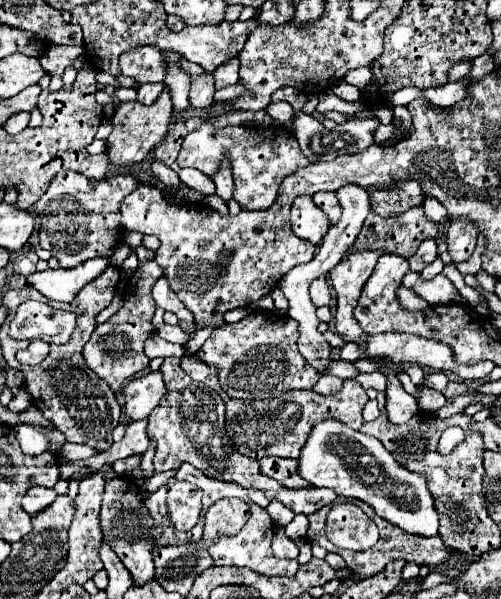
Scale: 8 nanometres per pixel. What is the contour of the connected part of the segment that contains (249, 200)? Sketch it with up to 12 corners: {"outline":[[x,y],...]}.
{"outline":[[284,126],[190,132],[180,168],[216,174],[222,158],[234,200],[272,206],[280,182],[310,164]]}

